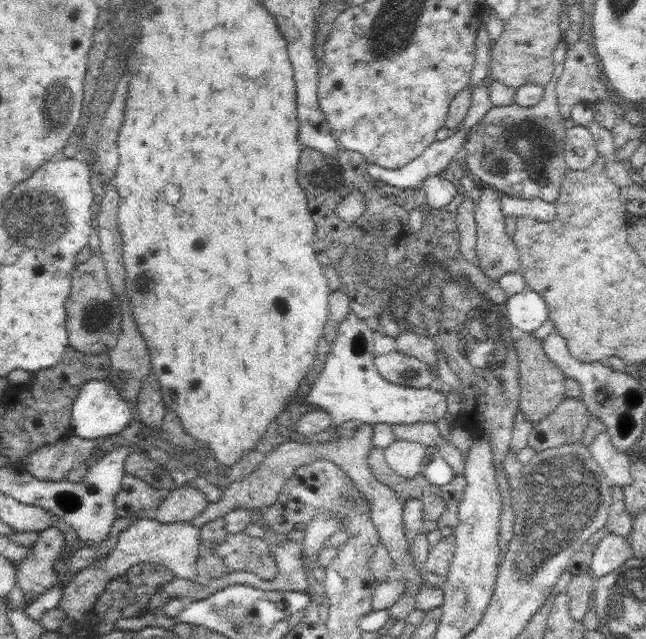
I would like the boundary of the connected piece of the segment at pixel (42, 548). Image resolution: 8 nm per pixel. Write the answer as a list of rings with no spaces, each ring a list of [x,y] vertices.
[[[47,528],[35,534],[27,558],[21,564],[15,564],[17,594],[27,594],[33,600],[41,596],[45,590],[59,586],[59,578],[53,570],[53,564],[61,556],[63,546],[65,536],[57,528]]]

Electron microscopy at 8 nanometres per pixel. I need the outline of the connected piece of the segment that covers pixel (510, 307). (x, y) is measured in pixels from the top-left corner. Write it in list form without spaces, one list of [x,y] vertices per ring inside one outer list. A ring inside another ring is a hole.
[[[527,290],[507,298],[507,326],[535,332],[547,320],[547,304],[541,294]]]

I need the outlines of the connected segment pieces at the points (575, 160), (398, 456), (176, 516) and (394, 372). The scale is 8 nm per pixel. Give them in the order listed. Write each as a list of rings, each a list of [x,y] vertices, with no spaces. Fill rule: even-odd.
[[[573,126],[567,130],[563,154],[565,154],[567,168],[573,172],[587,170],[589,166],[593,166],[595,158],[599,156],[591,132],[583,126]]]
[[[395,440],[389,448],[383,450],[383,458],[387,466],[401,478],[415,478],[421,472],[421,462],[425,458],[427,446],[421,446],[419,442],[401,442]]]
[[[185,484],[181,488],[173,488],[157,506],[157,510],[151,514],[153,520],[163,524],[175,524],[175,522],[195,522],[203,516],[203,512],[209,508],[205,494],[201,494],[197,488]]]
[[[391,350],[389,354],[375,356],[375,368],[379,376],[383,376],[391,384],[401,384],[405,388],[427,388],[435,386],[435,374],[431,372],[431,366],[427,362],[417,360],[415,356],[401,354],[397,350]]]

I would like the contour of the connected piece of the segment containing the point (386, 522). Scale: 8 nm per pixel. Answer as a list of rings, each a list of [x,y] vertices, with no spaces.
[[[357,424],[357,430],[351,438],[343,438],[343,440],[319,440],[317,444],[313,446],[301,446],[299,442],[287,442],[287,444],[279,444],[275,446],[267,456],[265,460],[249,474],[245,476],[241,482],[233,482],[225,494],[221,494],[221,500],[219,504],[211,504],[209,508],[209,520],[213,520],[213,514],[211,510],[219,510],[219,520],[223,518],[223,512],[229,514],[229,510],[233,510],[235,506],[245,506],[249,510],[265,510],[269,506],[273,506],[277,502],[277,496],[281,494],[281,490],[285,488],[285,482],[291,480],[291,476],[297,472],[297,468],[301,464],[309,464],[311,460],[325,460],[325,462],[331,462],[333,466],[337,466],[345,476],[349,476],[349,480],[357,486],[357,490],[365,496],[365,500],[369,500],[371,504],[371,510],[369,510],[369,520],[375,528],[375,532],[379,534],[383,548],[389,552],[391,560],[393,560],[393,566],[395,568],[403,568],[405,570],[405,576],[403,576],[403,586],[405,586],[405,592],[399,596],[399,600],[389,608],[389,616],[395,618],[395,622],[399,620],[407,620],[407,616],[415,610],[415,596],[419,592],[419,588],[425,584],[423,582],[423,576],[419,576],[421,568],[417,568],[413,564],[413,554],[409,550],[409,544],[405,540],[405,532],[403,532],[403,500],[399,498],[399,494],[395,494],[393,490],[389,490],[385,484],[377,482],[367,466],[367,458],[369,458],[369,452],[373,448],[373,426],[371,424]]]

